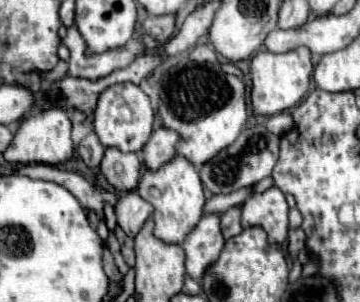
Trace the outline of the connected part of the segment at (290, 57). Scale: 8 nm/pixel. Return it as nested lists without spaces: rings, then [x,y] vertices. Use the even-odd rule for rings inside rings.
[[[297,48],[285,54],[273,54],[261,50],[251,60],[251,106],[255,116],[273,116],[281,114],[287,108],[293,108],[305,98],[313,74],[311,52],[307,48]]]

